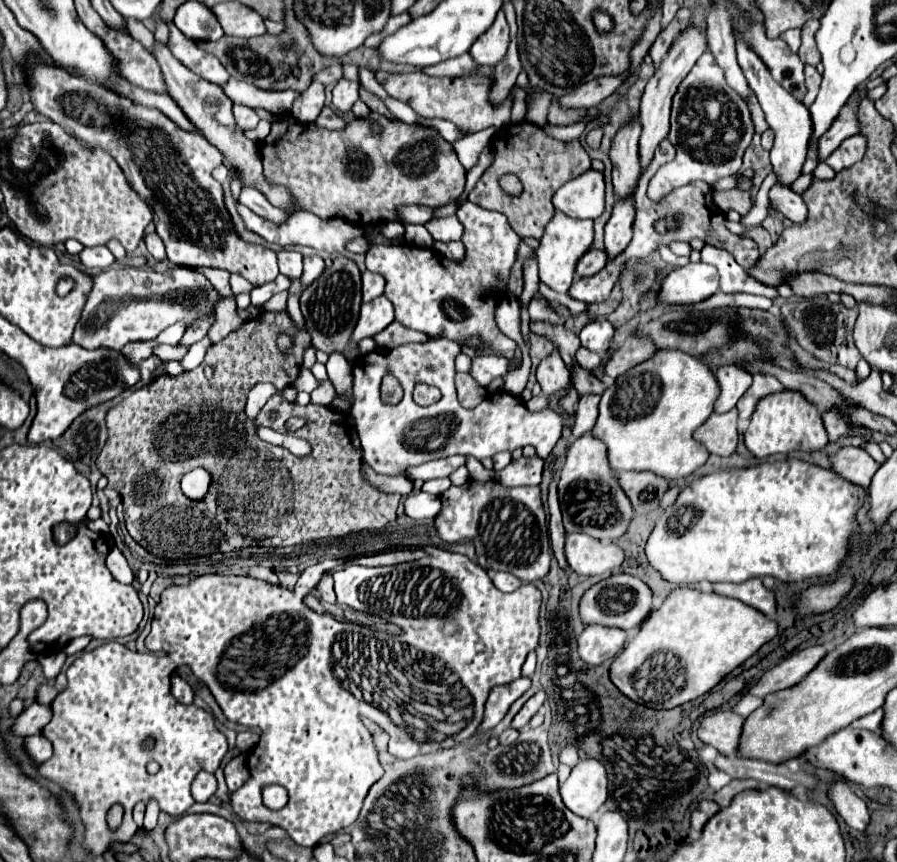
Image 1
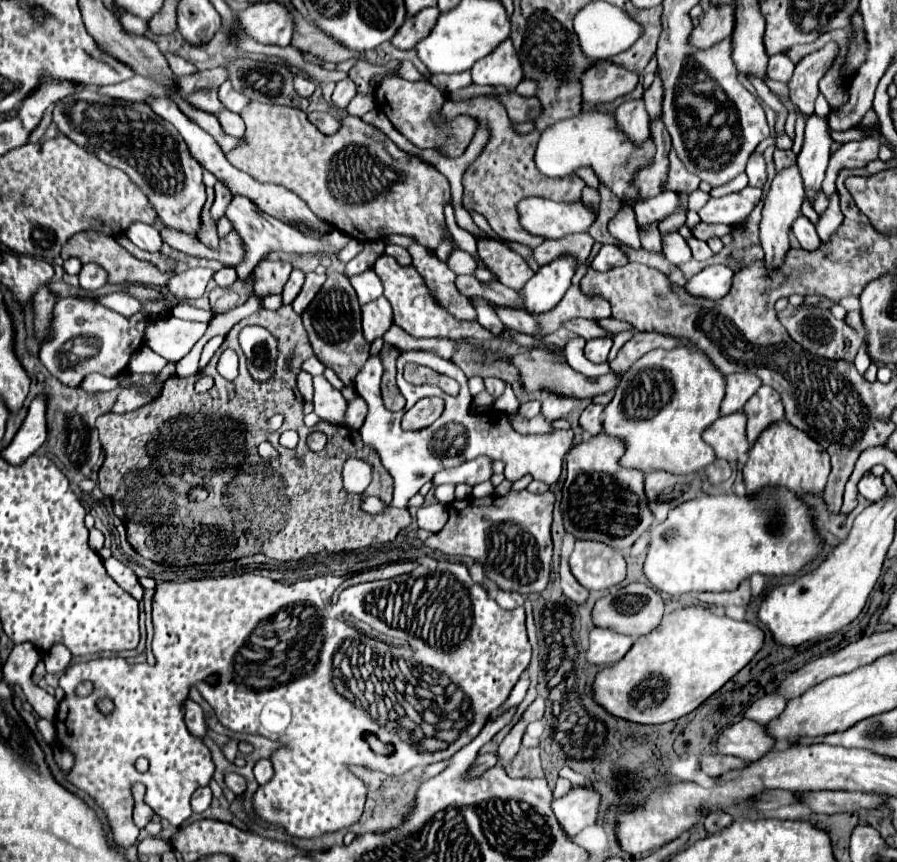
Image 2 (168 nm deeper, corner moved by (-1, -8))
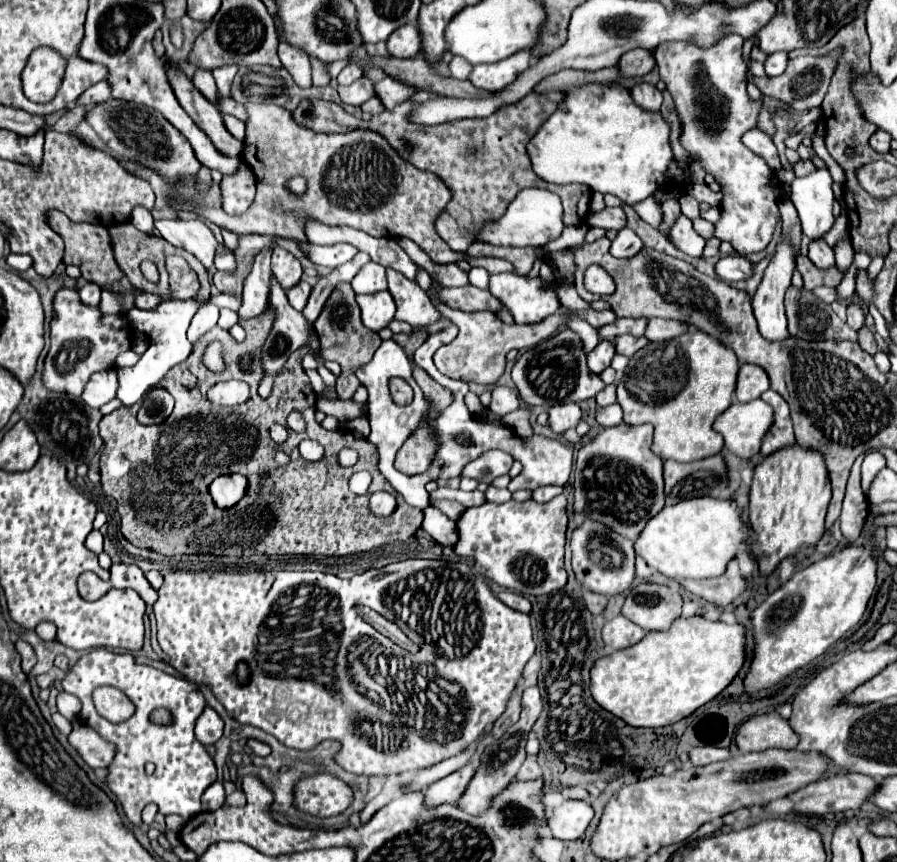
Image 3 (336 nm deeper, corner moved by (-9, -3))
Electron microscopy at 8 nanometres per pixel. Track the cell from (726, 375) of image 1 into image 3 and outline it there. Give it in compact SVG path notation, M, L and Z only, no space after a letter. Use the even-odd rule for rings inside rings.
M742 364L738 372L738 386L736 386L736 400L750 402L760 398L770 388L768 374L756 364Z

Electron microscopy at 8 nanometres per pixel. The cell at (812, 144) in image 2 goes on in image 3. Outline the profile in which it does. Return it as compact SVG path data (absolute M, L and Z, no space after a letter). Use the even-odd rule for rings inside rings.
M816 170L790 184L790 200L798 210L802 232L808 240L820 240L832 228L832 176L828 170Z

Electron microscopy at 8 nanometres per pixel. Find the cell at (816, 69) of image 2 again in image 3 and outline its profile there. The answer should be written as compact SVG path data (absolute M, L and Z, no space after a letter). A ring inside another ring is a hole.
M842 50L832 52L828 56L798 56L798 58L788 62L788 68L786 68L784 74L776 76L776 78L756 78L756 76L752 76L752 80L754 80L754 84L760 88L760 92L764 96L770 96L774 100L784 102L794 112L812 110L812 108L820 106L824 96L826 96L826 90L828 90L828 84L830 84L830 76L834 72L834 58L840 52Z

